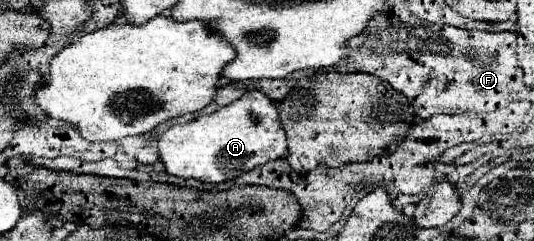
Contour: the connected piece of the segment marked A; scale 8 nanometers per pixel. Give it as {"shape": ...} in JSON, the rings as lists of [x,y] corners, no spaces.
{"shape":[[[258,90],[246,92],[240,100],[214,114],[200,116],[188,124],[176,124],[158,138],[158,160],[168,174],[210,184],[232,180],[238,172],[252,170],[284,156],[286,134],[278,122],[278,112],[272,100]]]}

